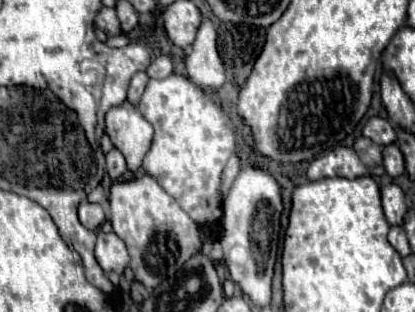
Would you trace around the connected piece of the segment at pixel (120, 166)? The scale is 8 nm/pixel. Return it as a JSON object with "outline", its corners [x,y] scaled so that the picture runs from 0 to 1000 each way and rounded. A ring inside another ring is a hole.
{"outline":[[[275,474],[255,494],[255,526],[260,526],[260,564],[270,577],[289,571],[299,551],[304,551],[304,519],[299,519],[299,500]]]}

